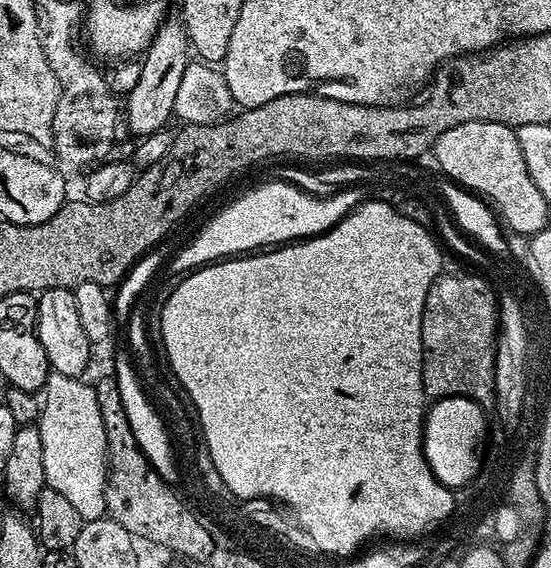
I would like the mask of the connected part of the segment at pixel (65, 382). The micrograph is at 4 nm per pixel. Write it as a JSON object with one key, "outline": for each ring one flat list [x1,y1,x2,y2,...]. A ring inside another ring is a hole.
{"outline":[[51,372,41,396,37,427,41,434,41,446,45,446,47,487,62,494,86,522,107,515,107,447,97,394,94,387,85,381,78,376]]}

